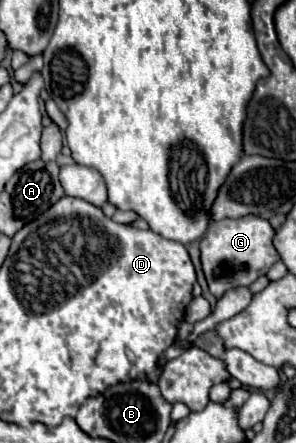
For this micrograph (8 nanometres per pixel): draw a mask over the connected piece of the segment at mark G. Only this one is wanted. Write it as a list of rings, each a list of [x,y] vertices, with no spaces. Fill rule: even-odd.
[[[248,214],[242,218],[228,218],[228,220],[218,220],[210,224],[210,230],[206,232],[206,236],[200,240],[200,252],[202,252],[202,268],[204,268],[204,276],[208,282],[210,292],[220,298],[224,292],[232,290],[232,288],[240,288],[240,286],[250,286],[252,282],[256,282],[260,276],[264,276],[270,266],[274,262],[280,260],[280,254],[276,252],[272,238],[274,238],[274,228],[270,226],[268,220]],[[224,266],[224,270],[220,274],[218,268]]]

